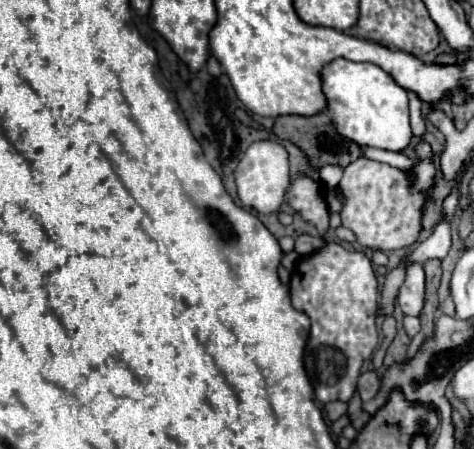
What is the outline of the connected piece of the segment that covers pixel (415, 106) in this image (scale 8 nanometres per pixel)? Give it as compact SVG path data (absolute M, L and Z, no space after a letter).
M408 91L410 97L410 123L412 123L412 133L416 137L424 135L424 117L422 117L422 99L414 93Z

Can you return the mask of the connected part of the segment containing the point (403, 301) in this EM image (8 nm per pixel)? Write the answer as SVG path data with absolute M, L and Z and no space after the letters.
M410 263L406 267L406 281L398 291L398 305L404 315L420 315L424 305L424 269L420 263Z

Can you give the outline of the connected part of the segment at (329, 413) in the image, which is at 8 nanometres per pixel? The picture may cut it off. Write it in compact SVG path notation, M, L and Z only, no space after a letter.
M332 401L332 403L326 403L324 409L326 409L326 417L328 417L330 421L336 421L338 417L342 417L342 415L346 413L346 403L342 403L342 401Z

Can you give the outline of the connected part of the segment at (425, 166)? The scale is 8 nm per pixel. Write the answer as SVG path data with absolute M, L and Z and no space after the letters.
M420 141L416 145L416 159L414 159L414 167L410 167L410 171L402 171L396 167L390 167L386 163L378 163L378 161L370 161L366 157L356 159L354 163L350 163L344 171L344 177L340 181L340 191L344 195L344 205L340 211L342 217L342 225L348 227L354 235L356 241L362 247L370 247L370 249L402 249L402 247L410 247L412 243L418 241L420 231L422 231L422 209L428 201L428 189L434 185L434 175L436 175L436 165L434 165L434 153L430 143Z

